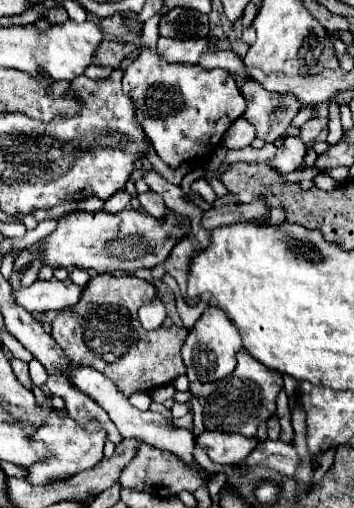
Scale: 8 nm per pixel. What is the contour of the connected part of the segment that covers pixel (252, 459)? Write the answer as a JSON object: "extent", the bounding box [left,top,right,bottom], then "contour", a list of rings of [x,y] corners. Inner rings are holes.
{"extent":[247,441,299,477],"contour":[[[265,441],[259,443],[257,449],[247,457],[247,465],[267,465],[277,469],[281,475],[293,477],[299,465],[299,455],[293,445],[283,441]]]}

